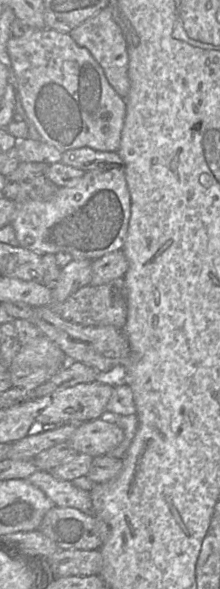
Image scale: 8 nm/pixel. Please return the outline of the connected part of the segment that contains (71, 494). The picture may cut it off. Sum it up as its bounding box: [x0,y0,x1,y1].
[27,470,92,513]

